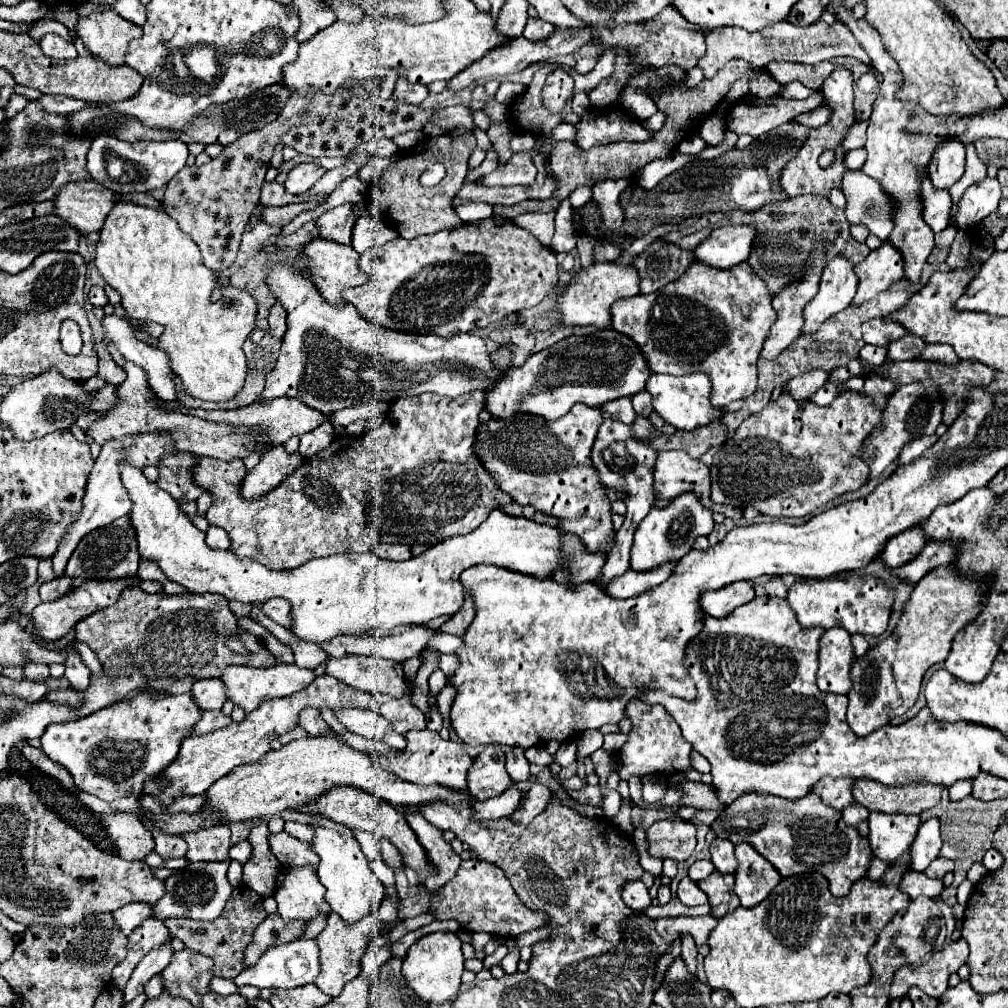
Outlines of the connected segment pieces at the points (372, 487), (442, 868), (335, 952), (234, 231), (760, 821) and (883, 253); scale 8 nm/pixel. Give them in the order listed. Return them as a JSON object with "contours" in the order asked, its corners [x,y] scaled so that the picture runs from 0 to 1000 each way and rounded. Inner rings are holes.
{"contours":[[[[467,387],[453,395],[439,395],[434,391],[394,395],[388,399],[382,421],[374,427],[358,433],[338,431],[328,442],[303,454],[303,458],[275,484],[251,496],[239,492],[239,478],[245,470],[239,454],[219,458],[195,452],[189,470],[191,478],[211,492],[205,518],[209,522],[219,522],[225,528],[229,534],[229,548],[237,554],[251,554],[269,565],[289,565],[311,554],[336,548],[366,548],[378,538],[430,542],[441,534],[469,528],[491,504],[509,498],[489,478],[475,454],[469,454],[471,427],[479,405],[481,387]]],[[[404,800],[402,804],[402,813],[406,815],[408,823],[412,825],[412,829],[416,831],[418,839],[422,841],[428,857],[434,863],[434,869],[424,871],[424,881],[426,883],[434,883],[434,879],[445,875],[445,871],[449,871],[449,867],[455,861],[455,847],[449,845],[449,841],[441,835],[439,825],[436,821],[432,821],[430,817],[426,817],[422,813],[422,810],[414,804],[414,800]]],[[[368,903],[362,911],[358,911],[356,915],[352,917],[344,917],[336,907],[328,905],[326,911],[324,911],[324,919],[322,923],[314,929],[314,935],[318,938],[318,966],[314,968],[314,974],[313,978],[316,982],[320,982],[322,986],[326,988],[336,988],[340,978],[350,972],[352,968],[356,968],[356,956],[358,956],[358,950],[366,938],[366,933],[368,933],[368,927],[372,925],[372,919],[376,917],[376,911],[374,911],[374,905]]],[[[338,87],[330,93],[311,89],[309,95],[291,91],[273,121],[261,129],[241,133],[235,137],[235,141],[223,145],[219,155],[211,157],[203,165],[184,165],[184,169],[180,169],[166,183],[162,196],[164,210],[176,218],[182,230],[193,236],[203,264],[215,270],[223,268],[231,262],[239,232],[243,230],[251,208],[257,202],[257,188],[268,165],[273,143],[289,145],[309,157],[342,157],[358,141],[370,139],[374,131],[390,137],[406,129],[420,129],[426,119],[430,119],[430,123],[447,137],[453,137],[455,133],[461,133],[469,127],[469,111],[461,105],[445,105],[432,111],[428,107],[422,109],[418,105],[404,103],[390,95],[382,101],[370,101],[364,93],[350,87]]],[[[741,786],[713,808],[713,812],[705,817],[705,823],[711,827],[711,831],[721,831],[729,837],[743,835],[745,839],[749,839],[753,847],[757,847],[773,863],[775,869],[787,869],[787,867],[797,867],[807,863],[818,867],[822,871],[822,883],[826,889],[842,887],[846,875],[860,869],[860,861],[866,851],[862,833],[854,831],[848,821],[840,819],[834,813],[832,804],[818,800],[814,792],[811,792],[809,788],[801,788],[799,792],[793,794],[779,794],[771,790],[755,790],[755,788]]],[[[876,240],[870,248],[864,248],[848,268],[852,274],[852,286],[846,302],[854,302],[896,276],[896,256],[884,240]]]]}

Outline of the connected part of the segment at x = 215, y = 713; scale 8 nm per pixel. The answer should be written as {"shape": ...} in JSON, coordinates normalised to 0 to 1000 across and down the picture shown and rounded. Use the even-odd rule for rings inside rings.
{"shape":[[[207,704],[207,706],[201,706],[201,712],[199,712],[199,716],[193,720],[191,728],[205,728],[205,726],[209,726],[209,724],[223,722],[227,716],[229,716],[229,712],[223,710],[219,704]]]}

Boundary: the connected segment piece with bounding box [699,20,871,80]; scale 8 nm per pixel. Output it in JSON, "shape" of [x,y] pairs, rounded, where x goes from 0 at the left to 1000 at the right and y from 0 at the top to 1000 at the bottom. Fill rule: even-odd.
{"shape":[[[777,20],[777,22],[763,24],[751,32],[743,32],[743,30],[729,28],[729,26],[713,26],[713,28],[707,28],[705,32],[701,32],[699,40],[701,40],[701,52],[693,60],[693,67],[695,67],[699,79],[707,77],[721,62],[731,60],[731,58],[739,60],[741,63],[745,63],[749,67],[759,67],[763,62],[769,62],[769,60],[809,65],[816,60],[824,60],[828,56],[846,56],[858,63],[864,63],[862,56],[854,48],[854,44],[846,38],[842,28],[836,26],[834,22],[820,26],[818,22],[811,20],[803,26],[789,26],[781,20]]]}

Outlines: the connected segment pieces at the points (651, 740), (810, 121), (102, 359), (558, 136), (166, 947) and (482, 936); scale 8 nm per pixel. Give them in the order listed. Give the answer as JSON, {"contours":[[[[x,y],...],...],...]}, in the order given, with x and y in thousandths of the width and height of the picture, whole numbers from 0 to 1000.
{"contours":[[[[628,692],[622,698],[622,712],[626,714],[626,724],[622,736],[614,742],[614,772],[624,774],[626,770],[654,770],[662,772],[666,766],[680,766],[686,762],[688,740],[678,732],[672,716],[656,698],[640,698],[634,692]]],[[[813,105],[813,107],[805,109],[805,111],[793,113],[787,121],[793,121],[793,123],[797,123],[797,125],[801,125],[803,127],[811,127],[816,123],[819,123],[823,116],[824,110],[820,109],[818,105]]],[[[103,338],[95,339],[93,342],[98,355],[98,369],[96,373],[102,375],[106,381],[112,381],[112,383],[120,383],[124,379],[124,369],[120,367],[120,363],[116,363],[105,345]]],[[[559,121],[557,125],[553,125],[553,129],[549,129],[549,139],[570,139],[572,135],[572,127],[564,121]]],[[[170,933],[168,935],[162,935],[160,938],[152,940],[140,954],[138,958],[132,962],[124,982],[122,982],[122,988],[124,988],[124,994],[132,992],[138,984],[142,984],[142,978],[146,976],[146,972],[152,968],[152,966],[158,966],[174,948],[174,942],[170,938]]],[[[475,925],[475,927],[469,927],[469,931],[467,931],[467,938],[471,940],[471,948],[475,950],[475,952],[479,952],[481,950],[481,944],[479,944],[479,938],[483,937],[487,933],[487,927],[481,927],[481,925]]]]}

